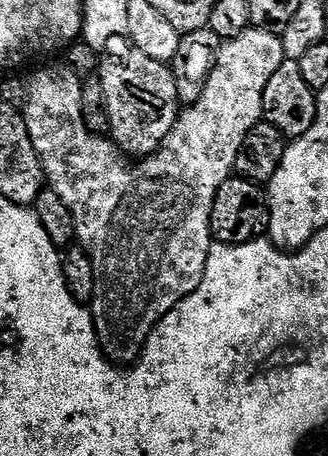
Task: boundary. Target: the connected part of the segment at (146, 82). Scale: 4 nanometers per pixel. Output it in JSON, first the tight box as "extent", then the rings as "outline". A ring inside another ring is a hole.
{"extent":[99,32,178,161],"outline":[[[137,32],[136,46],[125,45],[123,38],[115,38],[107,42],[106,51],[99,56],[100,83],[102,91],[110,106],[107,107],[110,123],[111,142],[115,148],[127,158],[139,161],[156,152],[165,140],[165,130],[140,129],[144,123],[138,115],[140,109],[134,105],[132,91],[144,93],[156,99],[175,98],[178,89],[174,83],[175,70],[162,61],[169,61],[175,56],[177,46],[172,43],[162,43],[162,46],[153,45],[144,34]]]}

